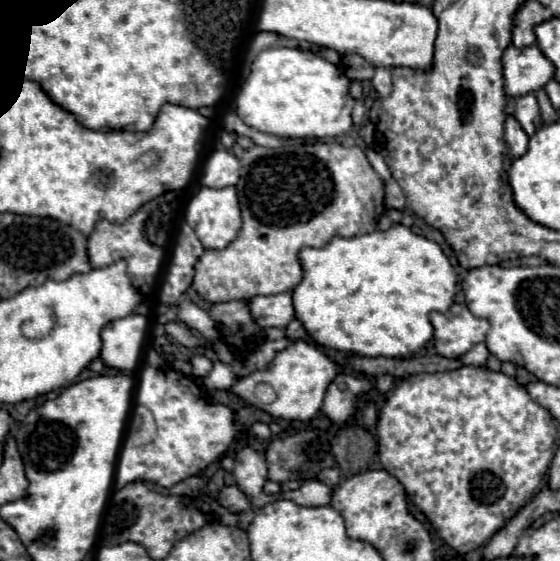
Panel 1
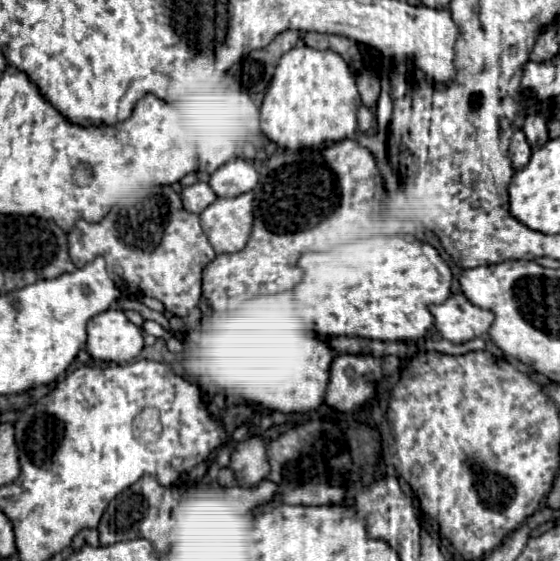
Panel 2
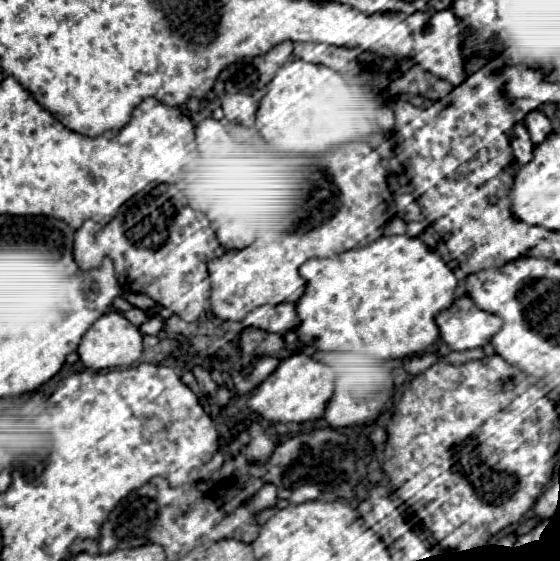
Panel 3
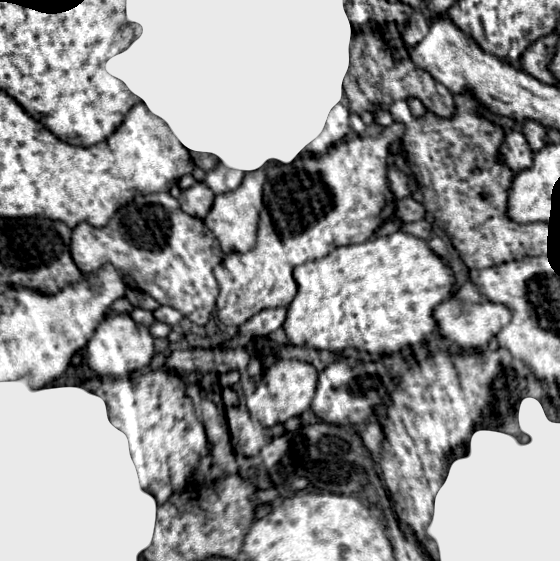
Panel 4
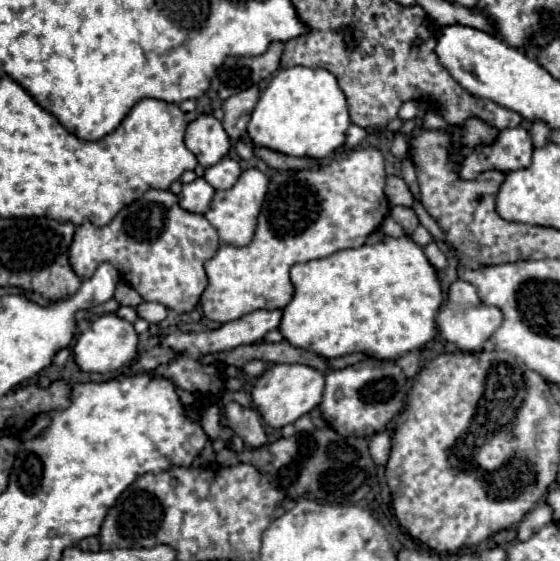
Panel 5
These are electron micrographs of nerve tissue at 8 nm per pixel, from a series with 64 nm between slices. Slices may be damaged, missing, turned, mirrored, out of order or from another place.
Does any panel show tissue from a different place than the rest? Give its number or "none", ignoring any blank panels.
none

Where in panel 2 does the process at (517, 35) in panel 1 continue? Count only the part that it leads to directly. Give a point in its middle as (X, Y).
(548, 42)

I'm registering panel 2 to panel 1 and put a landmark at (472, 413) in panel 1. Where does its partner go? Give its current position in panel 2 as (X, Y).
(477, 408)

